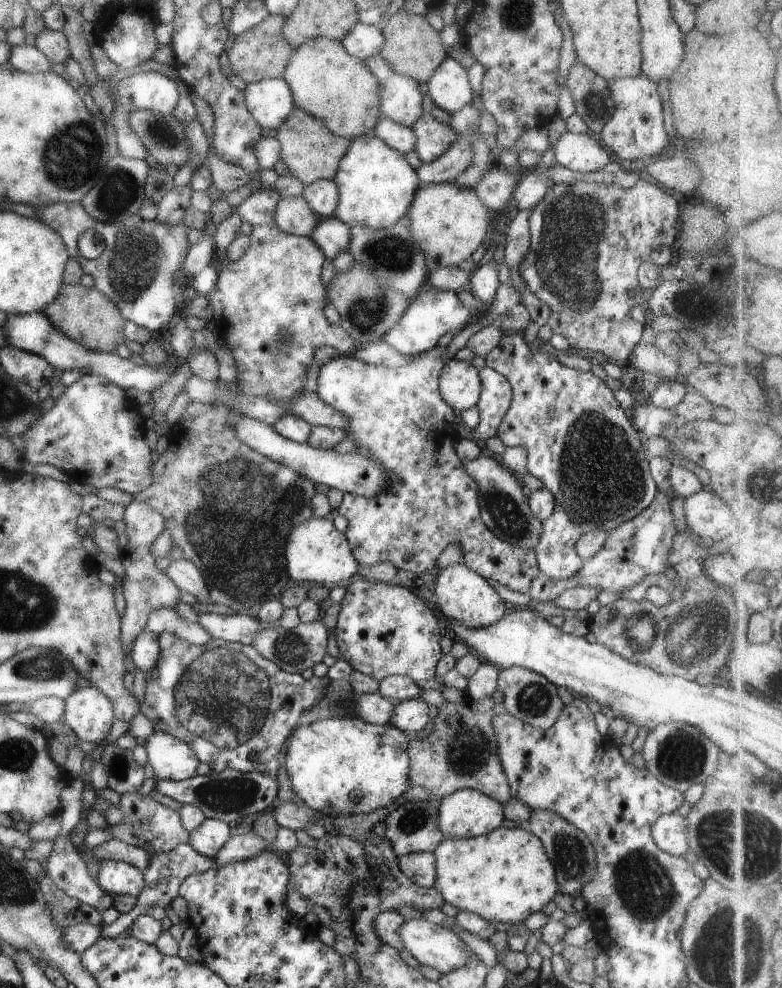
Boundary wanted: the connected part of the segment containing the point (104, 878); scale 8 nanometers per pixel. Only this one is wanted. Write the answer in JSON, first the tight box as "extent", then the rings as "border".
{"extent":[96,859,144,896],"border":[[[106,859],[99,862],[96,876],[100,888],[110,896],[140,896],[144,890],[144,875],[136,866],[124,860]]]}

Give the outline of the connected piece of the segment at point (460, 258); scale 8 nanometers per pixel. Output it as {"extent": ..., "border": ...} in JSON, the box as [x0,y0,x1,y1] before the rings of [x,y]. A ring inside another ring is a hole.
{"extent":[405,182,493,270],"border":[[[452,182],[422,183],[405,216],[410,218],[410,232],[426,256],[429,270],[438,266],[458,267],[482,246],[488,232],[493,230],[491,211],[478,198],[475,188],[464,188]]]}

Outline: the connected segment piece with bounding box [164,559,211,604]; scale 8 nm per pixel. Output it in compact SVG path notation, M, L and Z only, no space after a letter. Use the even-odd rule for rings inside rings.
M188 559L169 560L164 564L168 576L182 592L188 592L198 601L210 603L210 590L200 569Z

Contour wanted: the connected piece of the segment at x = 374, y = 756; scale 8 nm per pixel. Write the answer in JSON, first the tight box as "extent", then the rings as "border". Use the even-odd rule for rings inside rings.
{"extent":[284,716,412,818],"border":[[[335,716],[333,718],[326,718],[324,720],[318,720],[312,724],[306,724],[305,726],[298,726],[294,734],[290,736],[288,744],[286,744],[286,758],[284,758],[284,768],[288,772],[288,778],[292,782],[293,791],[296,796],[303,800],[308,807],[316,812],[321,812],[323,815],[335,818],[346,818],[353,814],[369,814],[378,808],[384,808],[384,806],[390,806],[400,796],[402,798],[408,789],[412,786],[410,781],[410,758],[407,753],[407,746],[411,740],[408,740],[408,736],[404,734],[399,728],[390,724],[375,725],[362,722],[362,720],[355,719],[348,716]]]}

